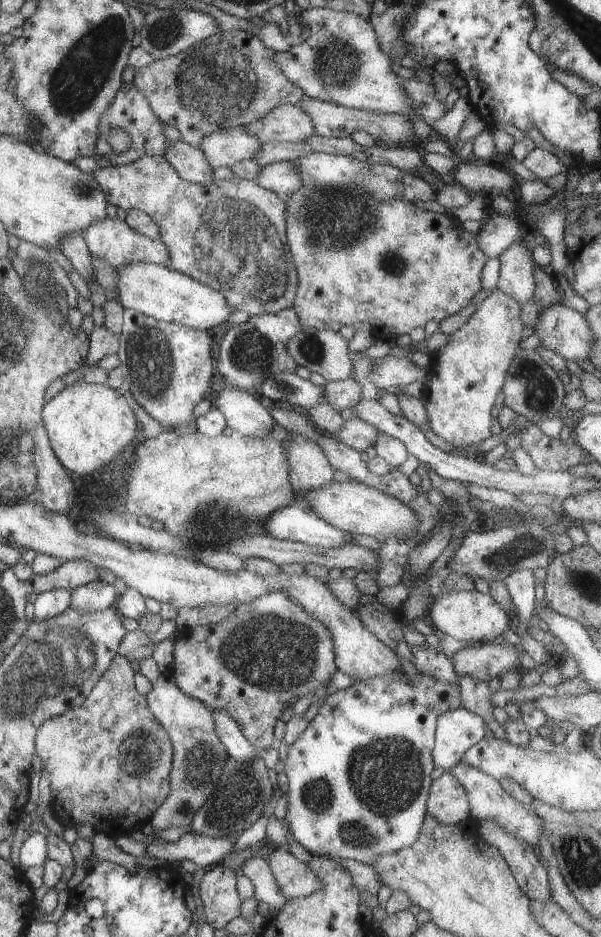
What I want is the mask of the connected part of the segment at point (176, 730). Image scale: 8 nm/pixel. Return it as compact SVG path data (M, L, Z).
M159 675L145 695L152 715L163 725L172 744L169 774L169 794L157 807L148 824L153 830L189 826L195 811L213 792L223 773L227 751L214 731L214 720L207 707L198 700L184 695L173 679Z

